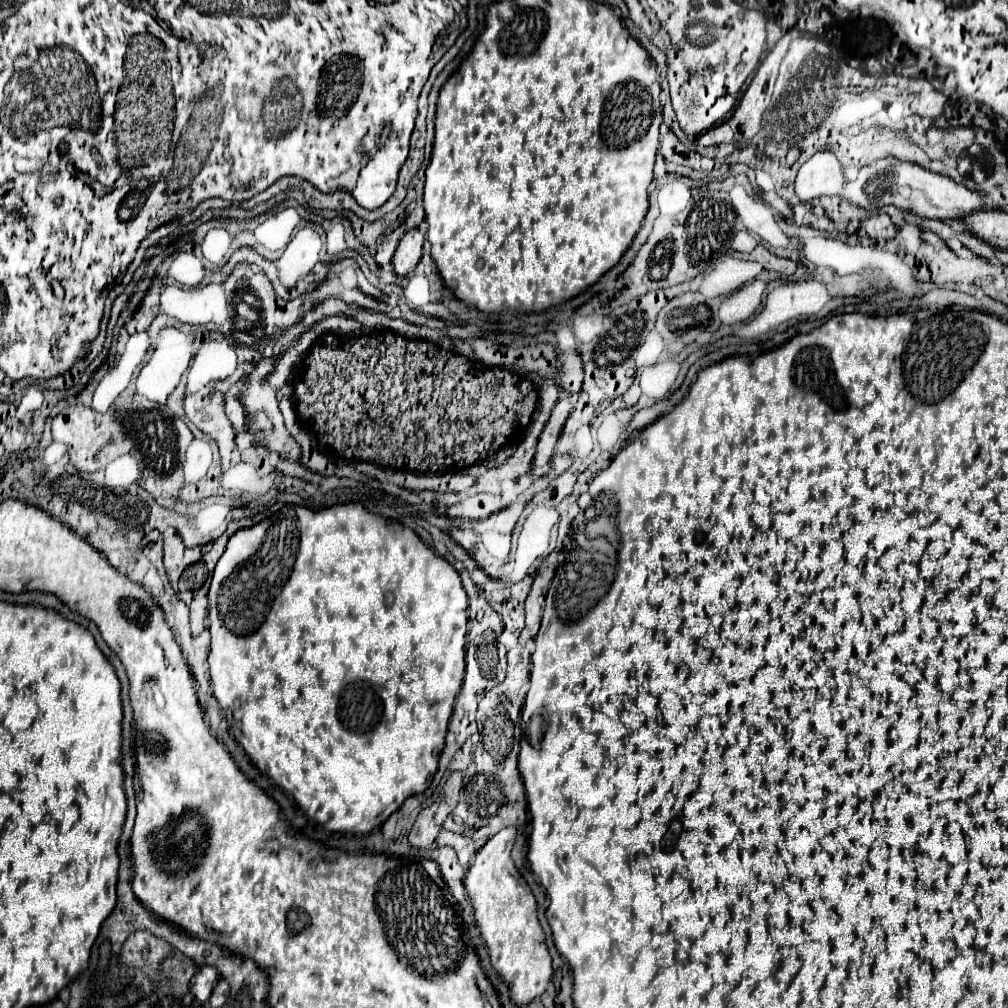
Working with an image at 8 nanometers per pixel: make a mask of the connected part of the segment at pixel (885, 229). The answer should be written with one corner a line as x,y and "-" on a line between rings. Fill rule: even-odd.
879,213
879,215
865,219
861,227
867,231
871,239
891,239
895,235
895,225
891,223
887,213

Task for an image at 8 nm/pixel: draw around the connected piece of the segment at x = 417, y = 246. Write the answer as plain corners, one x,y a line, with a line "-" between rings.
411,229
405,233
405,237
399,241
397,251
393,255
393,267
399,277
405,277
415,269
415,265
421,259
421,247
423,247
423,233
419,229

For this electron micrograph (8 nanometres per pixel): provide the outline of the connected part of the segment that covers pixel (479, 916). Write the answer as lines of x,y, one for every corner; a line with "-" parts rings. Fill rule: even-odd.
513,827
501,829
479,849
473,865
465,875
465,893
473,905
475,923
489,951
493,969
509,985
511,1001
519,1007
525,1007
535,997
545,993
553,969
551,955
545,943
545,933
537,919
535,895
531,893
525,879
519,875
511,859
515,833
517,831

